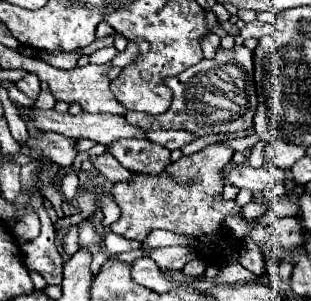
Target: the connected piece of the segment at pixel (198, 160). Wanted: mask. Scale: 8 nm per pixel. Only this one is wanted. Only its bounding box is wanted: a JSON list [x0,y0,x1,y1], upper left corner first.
[110,143,240,259]

